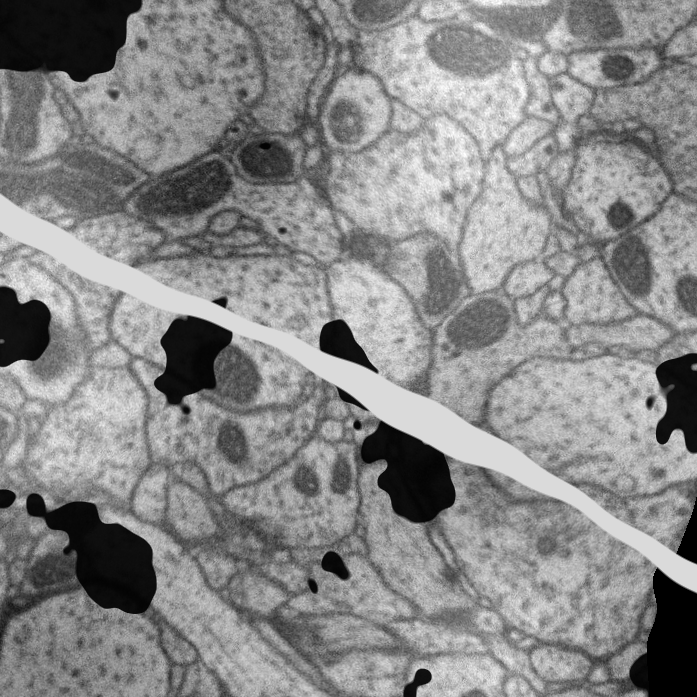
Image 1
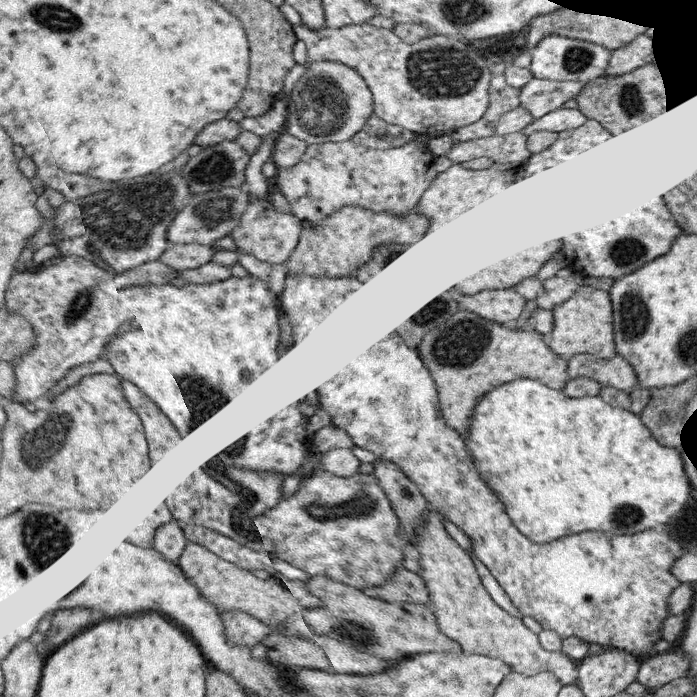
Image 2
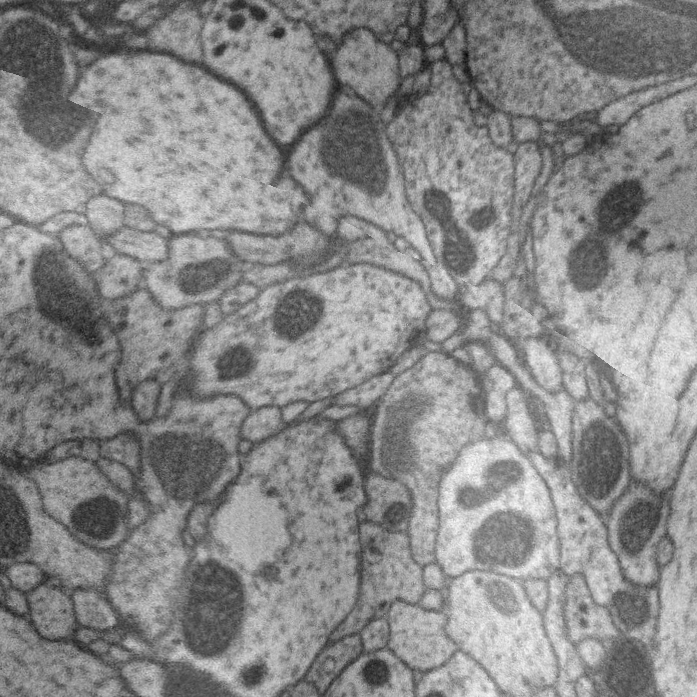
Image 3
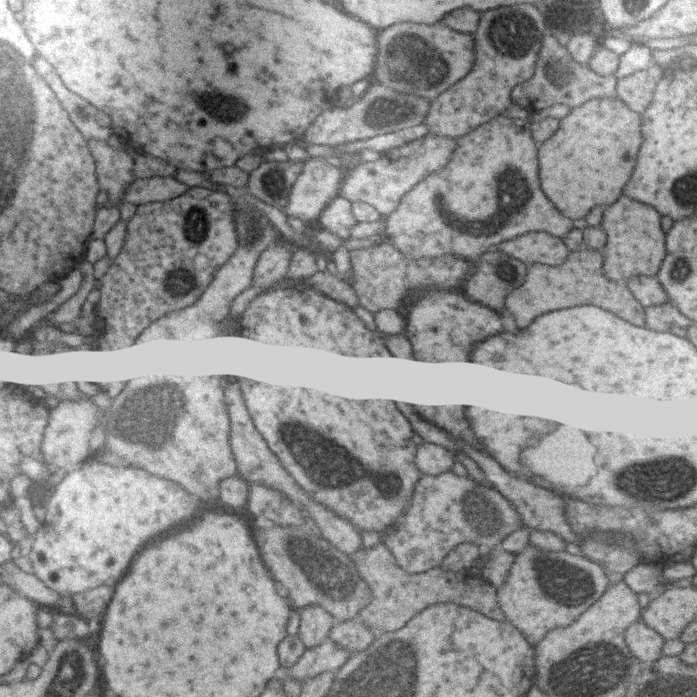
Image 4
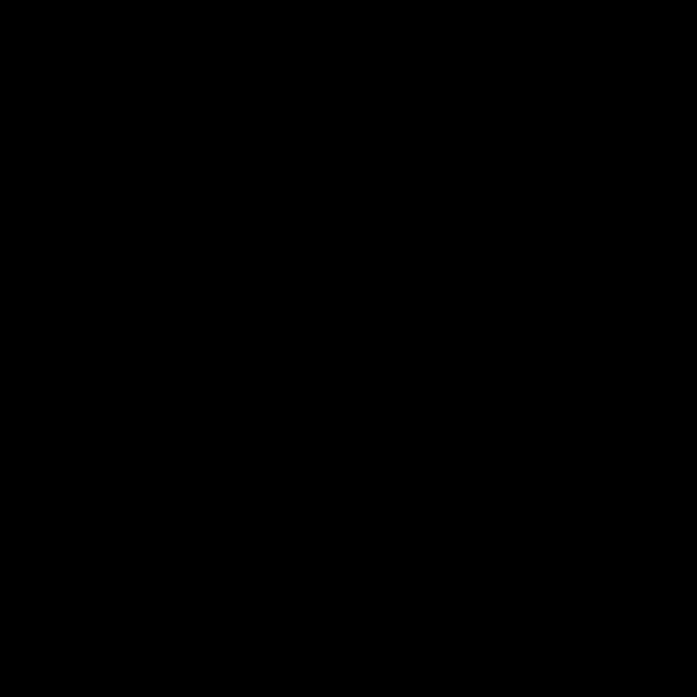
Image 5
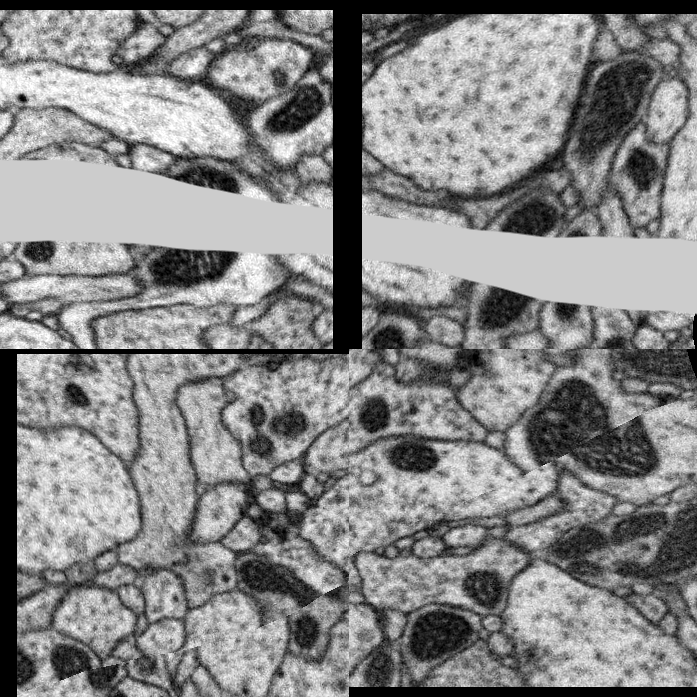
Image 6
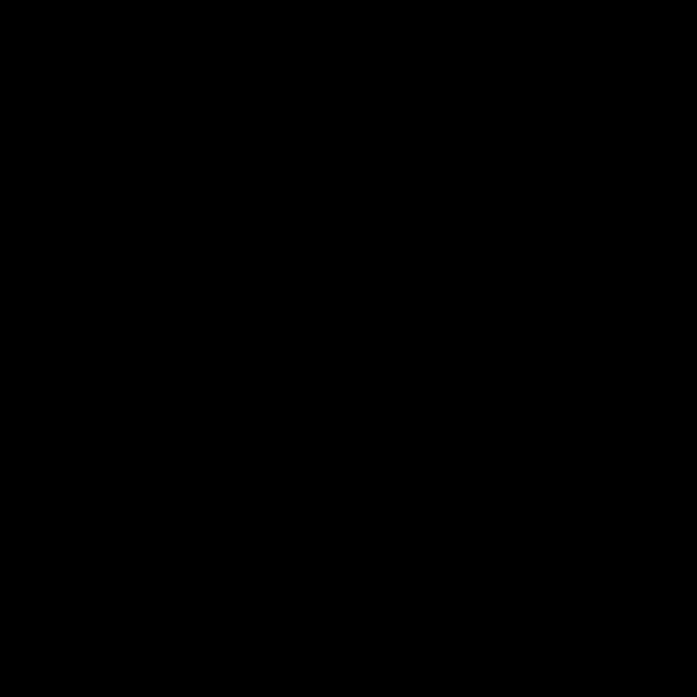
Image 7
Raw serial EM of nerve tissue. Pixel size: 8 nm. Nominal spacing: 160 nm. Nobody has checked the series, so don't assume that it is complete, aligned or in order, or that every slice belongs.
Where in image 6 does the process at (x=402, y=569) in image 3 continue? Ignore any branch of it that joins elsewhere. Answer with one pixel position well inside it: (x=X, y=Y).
(x=139, y=343)

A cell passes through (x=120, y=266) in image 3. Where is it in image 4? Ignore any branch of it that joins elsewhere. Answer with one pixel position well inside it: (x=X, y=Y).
(x=354, y=635)

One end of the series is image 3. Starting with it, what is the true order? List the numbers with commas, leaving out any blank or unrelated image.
3, 4, 2, 1, 6

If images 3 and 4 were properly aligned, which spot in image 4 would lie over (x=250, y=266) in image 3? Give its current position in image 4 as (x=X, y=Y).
(x=302, y=546)

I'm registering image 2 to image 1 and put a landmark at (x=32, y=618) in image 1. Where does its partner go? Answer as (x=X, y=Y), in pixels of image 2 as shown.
(x=70, y=665)

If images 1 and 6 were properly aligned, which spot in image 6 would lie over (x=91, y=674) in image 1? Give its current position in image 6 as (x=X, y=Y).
(x=453, y=126)

